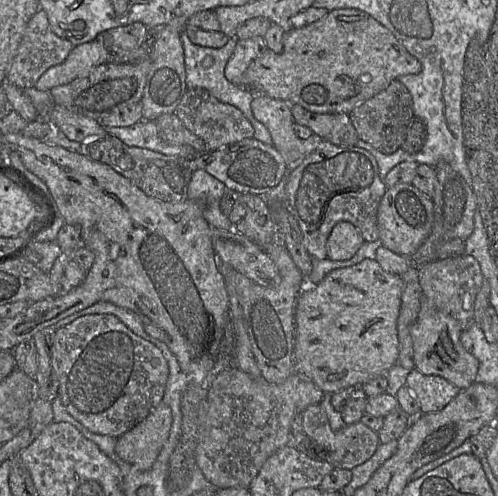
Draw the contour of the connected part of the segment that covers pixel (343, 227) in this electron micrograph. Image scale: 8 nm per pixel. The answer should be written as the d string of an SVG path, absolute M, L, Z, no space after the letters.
M340 221L332 228L326 242L327 259L352 258L364 242L359 230L350 222Z

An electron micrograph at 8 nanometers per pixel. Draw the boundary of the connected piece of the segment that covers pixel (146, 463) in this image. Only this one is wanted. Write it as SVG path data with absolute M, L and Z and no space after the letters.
M161 402L140 423L117 438L115 453L136 469L148 470L167 440L171 426L171 409Z

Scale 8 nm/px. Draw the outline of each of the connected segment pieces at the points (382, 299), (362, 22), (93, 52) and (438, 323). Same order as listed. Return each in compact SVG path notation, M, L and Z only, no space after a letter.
M368 258L352 266L331 270L316 285L309 286L306 284L297 298L295 308L295 339L293 351L293 364L295 368L308 376L325 394L332 394L348 387L361 386L363 383L378 375L385 375L388 370L396 364L399 354L397 319L401 305L402 288L403 284L400 276L385 271L375 259Z
M340 8L308 25L286 30L281 53L267 48L250 62L245 86L255 94L299 104L311 112L349 114L398 77L421 70L421 63L371 15L355 8Z
M95 39L74 46L62 62L50 67L41 75L34 87L49 92L53 87L67 84L95 66L110 61L110 55Z
M422 298L419 317L410 329L415 369L423 374L443 377L460 389L472 385L478 372L479 361L461 344L462 330L455 319L436 310L427 299Z

